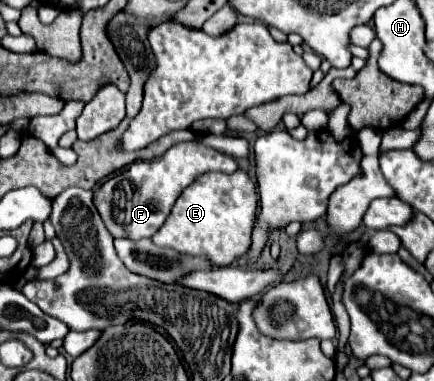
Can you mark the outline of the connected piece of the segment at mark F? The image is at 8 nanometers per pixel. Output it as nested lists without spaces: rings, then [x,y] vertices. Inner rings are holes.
[[[198,141],[176,143],[162,157],[150,161],[134,161],[126,171],[110,177],[94,191],[92,201],[96,203],[96,209],[112,237],[152,237],[164,225],[180,191],[190,185],[198,175],[206,171],[234,173],[236,169],[238,163],[234,157],[228,157],[208,145],[202,145]]]

